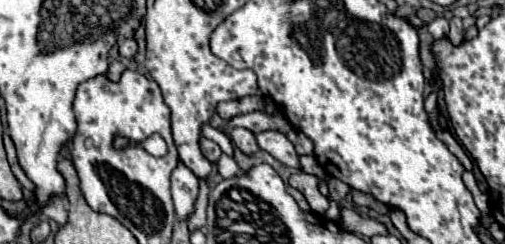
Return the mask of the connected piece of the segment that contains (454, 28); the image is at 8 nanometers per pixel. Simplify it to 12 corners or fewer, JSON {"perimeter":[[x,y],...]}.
{"perimeter":[[458,17],[450,20],[447,38],[453,45],[464,40],[463,21]]}

